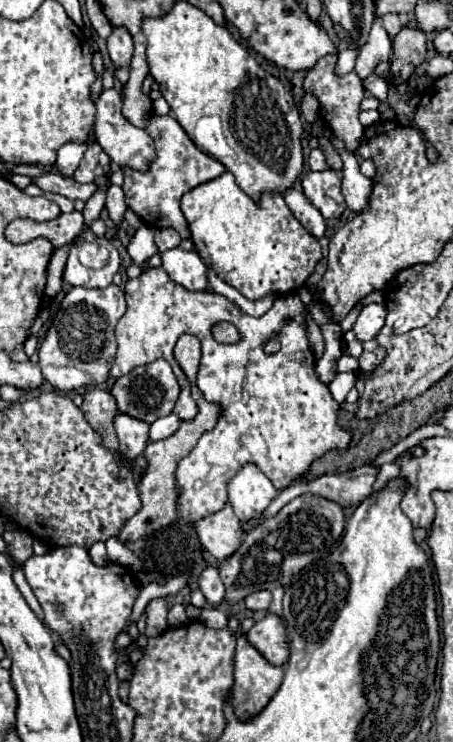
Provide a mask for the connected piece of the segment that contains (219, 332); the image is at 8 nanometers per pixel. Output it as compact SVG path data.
M218 323L214 329L212 329L216 341L223 344L234 344L240 339L240 334L236 327L232 323Z

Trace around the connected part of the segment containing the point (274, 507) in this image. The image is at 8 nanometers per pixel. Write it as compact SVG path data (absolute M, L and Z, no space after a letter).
M368 463L368 465L362 465L362 467L346 471L346 473L322 475L314 481L294 481L270 503L270 507L266 509L262 519L276 515L288 501L292 501L294 497L298 497L302 493L312 493L318 497L332 499L332 501L340 503L342 507L358 505L372 493L376 475L378 475L378 467Z

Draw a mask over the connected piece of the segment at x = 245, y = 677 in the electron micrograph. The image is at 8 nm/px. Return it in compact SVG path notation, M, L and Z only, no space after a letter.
M246 633L238 637L238 645L234 651L234 689L232 689L232 707L238 719L250 719L258 715L272 695L278 691L284 677L284 669L268 663L262 653L246 639Z

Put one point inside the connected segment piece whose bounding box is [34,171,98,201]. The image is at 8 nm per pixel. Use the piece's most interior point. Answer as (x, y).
(49, 181)

